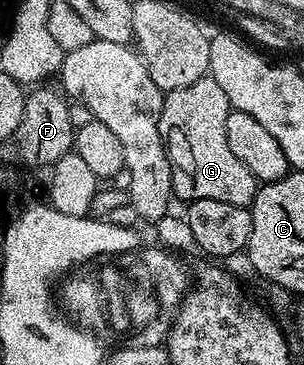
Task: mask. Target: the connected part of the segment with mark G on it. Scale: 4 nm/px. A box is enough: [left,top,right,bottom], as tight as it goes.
[160,76,260,207]

